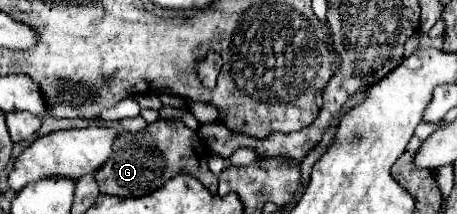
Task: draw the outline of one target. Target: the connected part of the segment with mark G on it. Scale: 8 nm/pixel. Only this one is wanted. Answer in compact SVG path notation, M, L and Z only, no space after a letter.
M156 120L148 124L146 132L122 132L114 142L114 152L110 160L102 166L102 172L94 174L102 194L114 196L144 196L160 188L172 176L184 172L198 178L212 194L218 190L218 176L210 168L202 166L204 154L208 156L202 140L194 130L178 120Z

